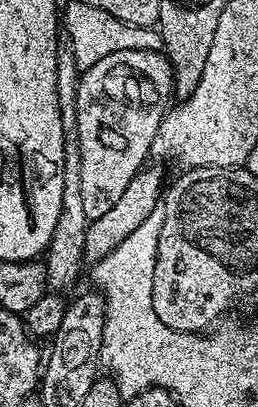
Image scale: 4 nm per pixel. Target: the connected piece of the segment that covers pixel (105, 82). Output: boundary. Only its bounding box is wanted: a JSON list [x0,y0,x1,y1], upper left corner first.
[77,49,173,220]

